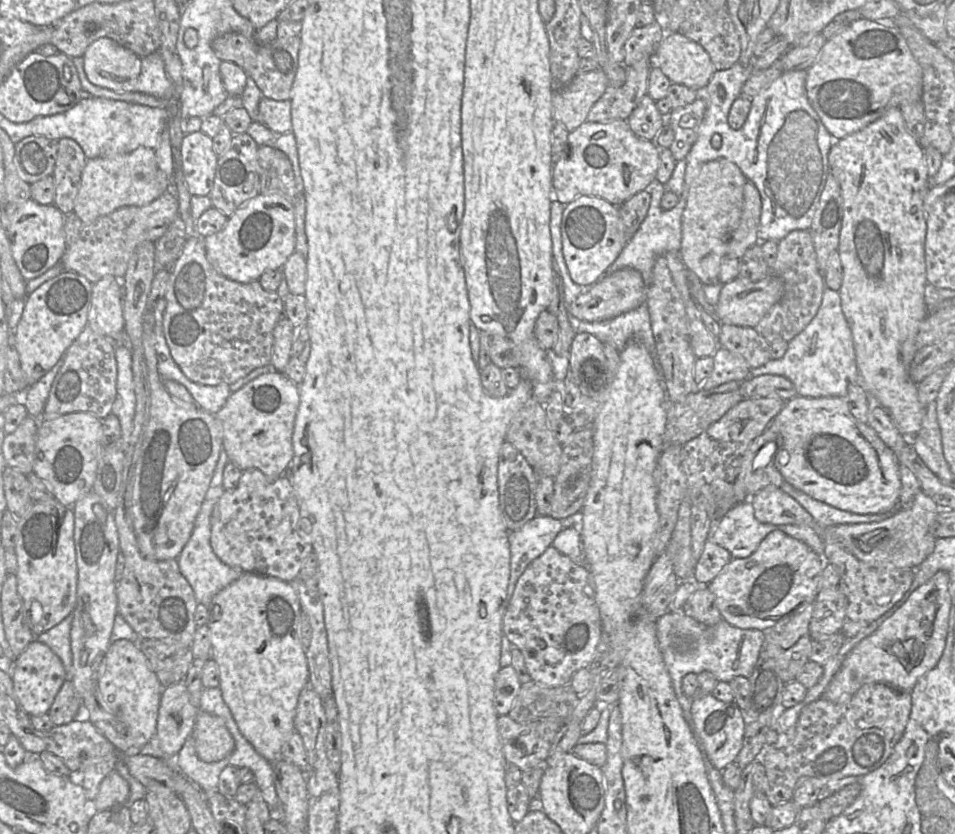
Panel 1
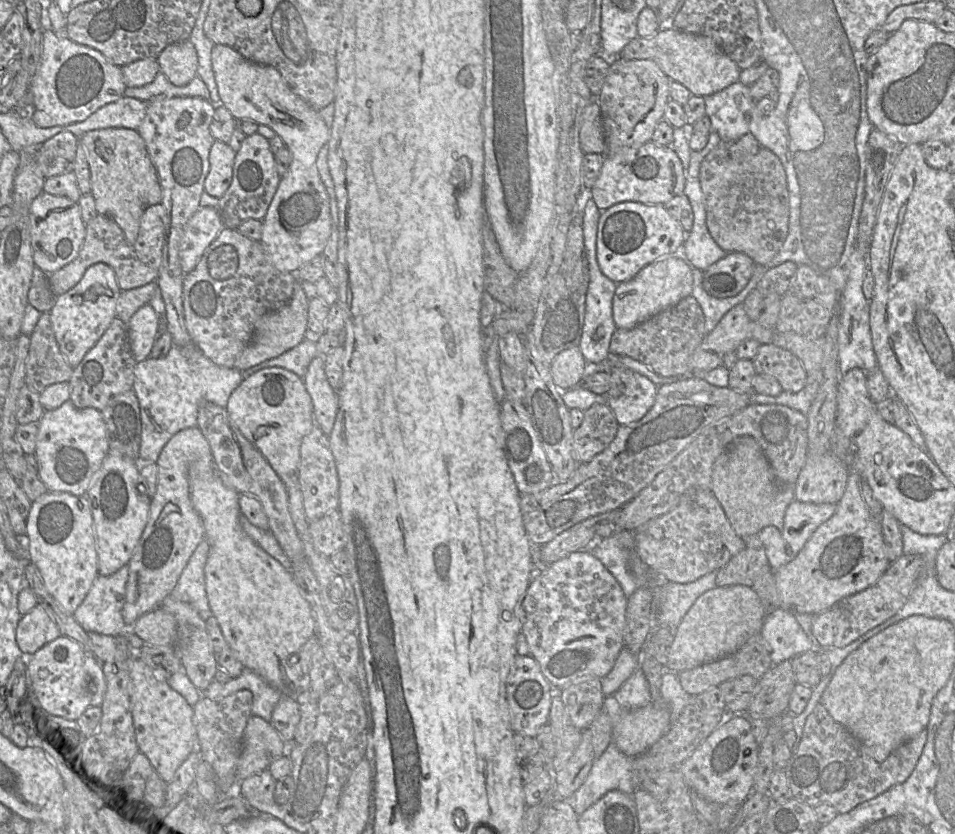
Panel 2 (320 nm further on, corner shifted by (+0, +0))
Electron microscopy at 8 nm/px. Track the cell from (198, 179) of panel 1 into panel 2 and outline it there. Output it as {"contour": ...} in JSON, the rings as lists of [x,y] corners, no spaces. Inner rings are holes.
{"contour":[[[215,140],[209,152],[209,173],[204,191],[220,199],[231,184],[236,152],[226,143]]]}

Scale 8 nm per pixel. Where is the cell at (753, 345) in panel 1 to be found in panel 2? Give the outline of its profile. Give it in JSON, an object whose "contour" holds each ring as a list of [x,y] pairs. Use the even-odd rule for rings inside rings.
{"contour":[[[772,342],[761,344],[751,361],[757,374],[774,378],[786,392],[796,393],[805,386],[807,373],[801,361]]]}

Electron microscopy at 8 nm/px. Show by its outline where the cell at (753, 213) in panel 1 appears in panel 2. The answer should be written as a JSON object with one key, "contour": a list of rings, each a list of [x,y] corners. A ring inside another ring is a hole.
{"contour":[[[720,142],[704,158],[700,166],[700,184],[705,198],[707,228],[725,252],[743,253],[751,258],[754,264],[767,265],[779,252],[788,234],[789,192],[786,172],[780,159],[764,147],[760,147],[757,154],[744,161],[734,161],[729,155],[730,144]]]}

